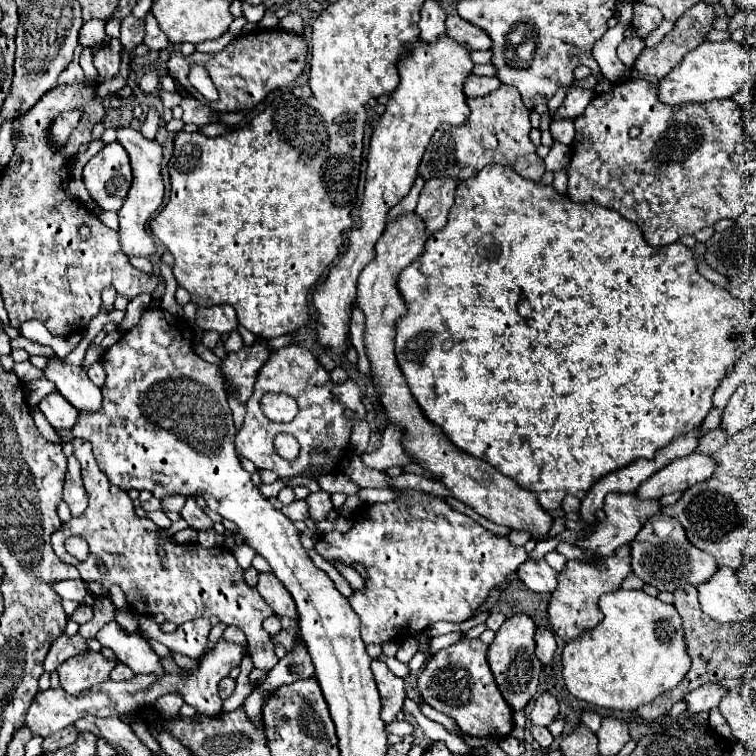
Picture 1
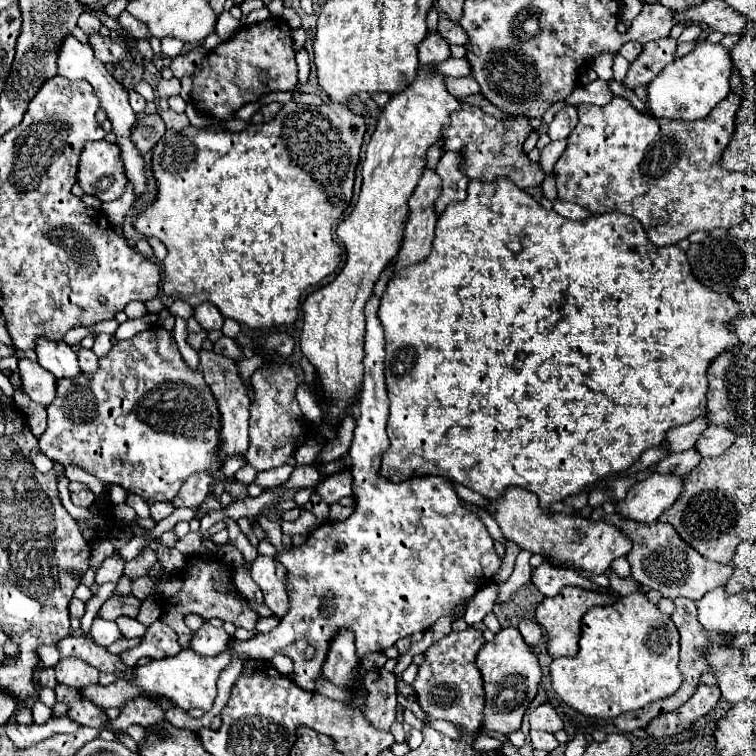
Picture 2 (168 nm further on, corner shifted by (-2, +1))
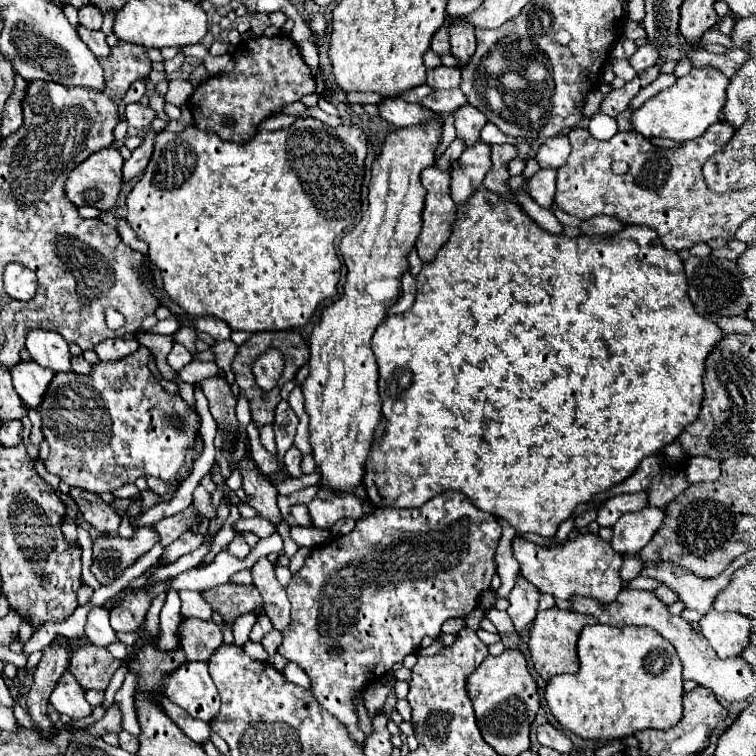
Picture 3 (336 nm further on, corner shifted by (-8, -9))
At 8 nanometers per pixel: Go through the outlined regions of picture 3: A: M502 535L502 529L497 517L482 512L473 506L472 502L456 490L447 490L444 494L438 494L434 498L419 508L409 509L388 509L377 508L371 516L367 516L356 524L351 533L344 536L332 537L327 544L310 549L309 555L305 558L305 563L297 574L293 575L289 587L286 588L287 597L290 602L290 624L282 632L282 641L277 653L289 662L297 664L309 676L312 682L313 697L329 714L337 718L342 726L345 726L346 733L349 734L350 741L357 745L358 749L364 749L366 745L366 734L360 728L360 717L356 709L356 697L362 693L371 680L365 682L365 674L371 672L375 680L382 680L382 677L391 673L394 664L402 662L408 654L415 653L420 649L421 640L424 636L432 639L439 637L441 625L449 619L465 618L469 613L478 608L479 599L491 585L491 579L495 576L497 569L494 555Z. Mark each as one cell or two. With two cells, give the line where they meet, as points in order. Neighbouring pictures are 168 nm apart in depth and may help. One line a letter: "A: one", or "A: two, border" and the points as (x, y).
A: one

